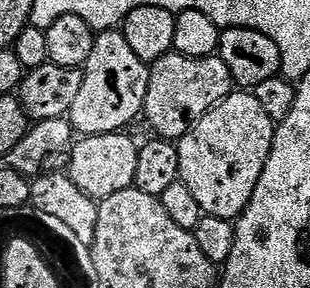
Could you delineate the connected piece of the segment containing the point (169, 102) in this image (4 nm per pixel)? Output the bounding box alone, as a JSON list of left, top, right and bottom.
[142,50,234,142]

